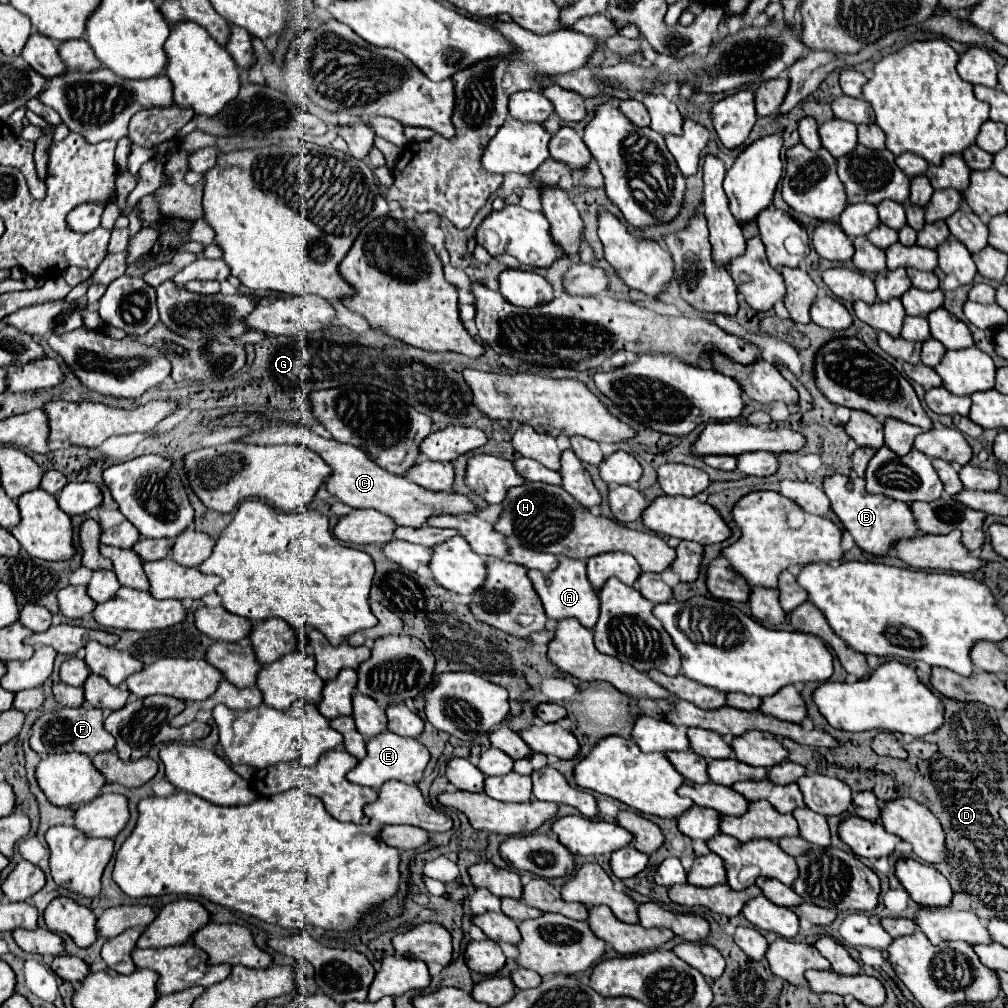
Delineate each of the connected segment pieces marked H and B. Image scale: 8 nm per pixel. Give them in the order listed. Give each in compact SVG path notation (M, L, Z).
M525 482L521 486L513 486L507 490L501 506L503 510L493 528L509 538L515 538L525 548L565 554L577 560L587 560L603 552L627 552L639 562L643 572L655 574L663 572L675 560L675 550L669 548L661 536L627 528L625 524L613 522L605 516L593 516L561 486L545 482Z
M833 474L823 480L823 490L831 500L831 508L853 536L855 544L871 554L885 556L895 540L901 536L917 536L919 528L915 528L915 518L911 516L911 508L905 502L891 500L889 496L869 494L861 478L849 478L843 474Z

